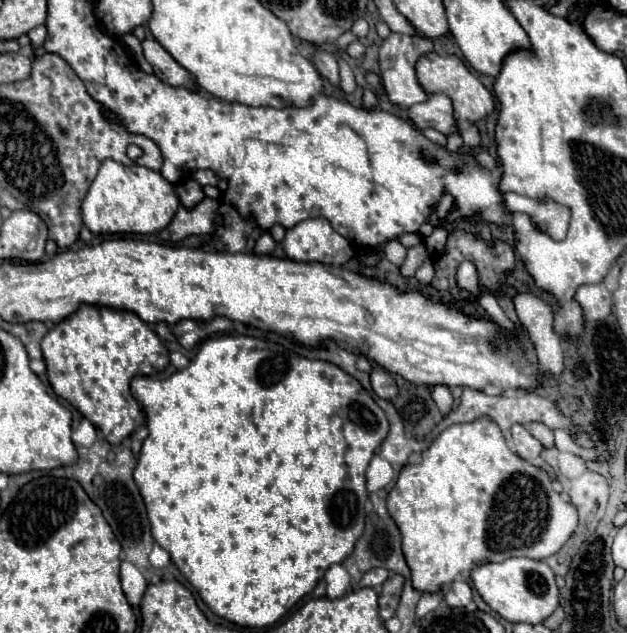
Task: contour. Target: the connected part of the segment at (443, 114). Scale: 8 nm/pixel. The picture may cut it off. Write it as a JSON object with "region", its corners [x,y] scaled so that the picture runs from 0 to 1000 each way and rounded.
{"region":[[[691,148],[681,161],[662,164],[649,177],[668,202],[694,202],[710,215],[732,212],[729,190],[722,183],[722,161],[716,152]]]}

